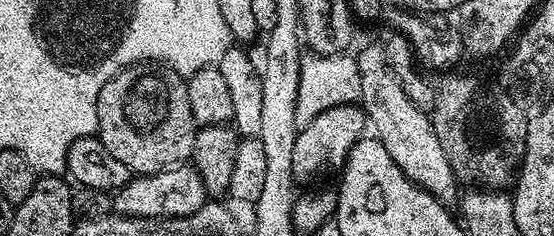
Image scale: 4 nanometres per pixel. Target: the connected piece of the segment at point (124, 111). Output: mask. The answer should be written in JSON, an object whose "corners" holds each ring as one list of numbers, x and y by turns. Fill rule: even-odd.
{"corners":[[135,68,125,69,118,78,105,84,99,97,97,141,103,145,100,146,102,153,114,156,116,160,121,160,121,164,125,164,125,168,129,168,132,175,146,176,186,163,193,152,197,127,193,120,193,110,189,104,187,84,182,77,139,78,139,72]]}

